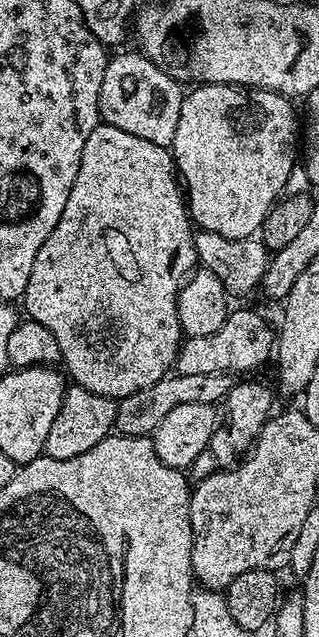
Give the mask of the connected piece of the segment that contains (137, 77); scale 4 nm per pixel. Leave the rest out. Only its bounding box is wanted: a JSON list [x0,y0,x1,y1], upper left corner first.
[100,52,185,146]

